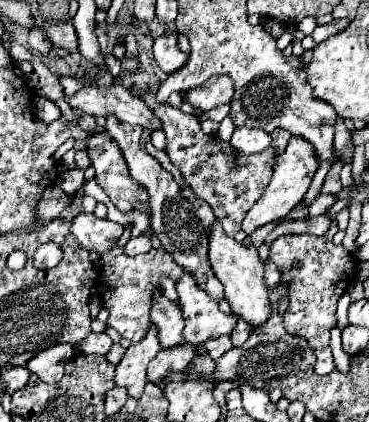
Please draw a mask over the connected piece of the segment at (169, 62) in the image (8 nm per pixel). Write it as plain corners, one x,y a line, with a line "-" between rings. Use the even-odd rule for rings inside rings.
174,32
174,34
164,34
164,36
156,38
156,42
154,42
154,58
156,58
158,66
164,72
172,74
180,66
184,66
188,56
178,50
178,46
176,46
176,32

